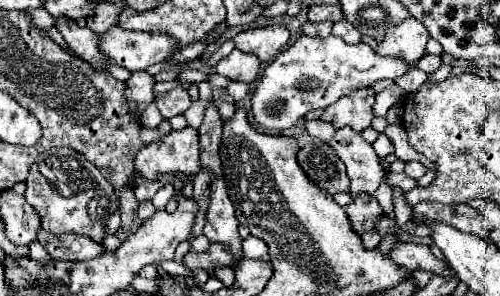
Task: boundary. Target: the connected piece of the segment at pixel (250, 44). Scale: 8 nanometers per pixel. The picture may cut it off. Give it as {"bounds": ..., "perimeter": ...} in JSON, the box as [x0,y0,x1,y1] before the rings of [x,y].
{"bounds":[234,25,290,63],"perimeter":[[[270,25],[246,29],[234,37],[234,43],[240,51],[256,55],[262,63],[270,63],[288,45],[288,39],[290,31],[286,27]]]}

